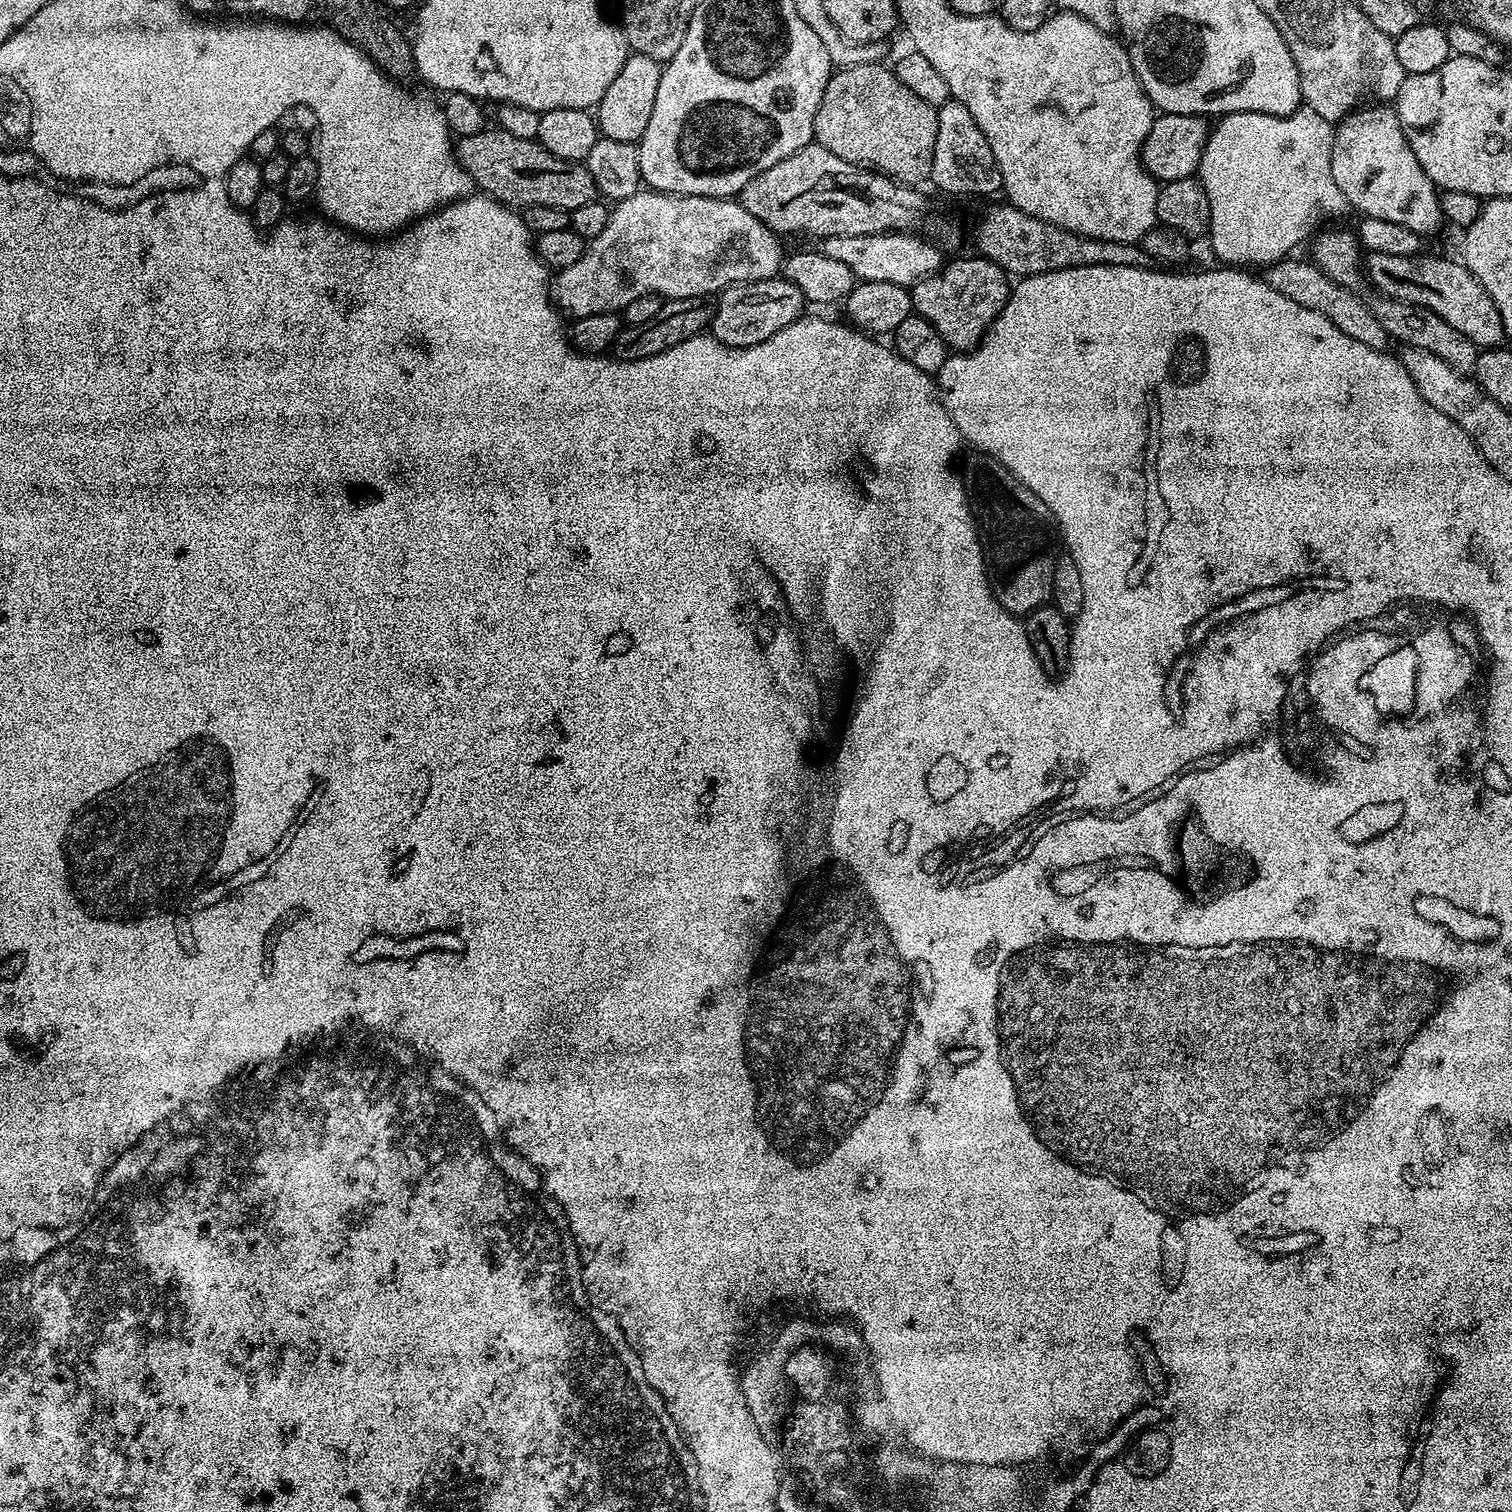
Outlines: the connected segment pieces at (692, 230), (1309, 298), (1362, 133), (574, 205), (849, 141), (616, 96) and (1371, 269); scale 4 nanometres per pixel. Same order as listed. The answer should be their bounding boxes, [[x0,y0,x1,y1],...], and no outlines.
[[550,190,782,317],[1262,258,1390,352],[1330,106,1445,234],[454,126,598,212],[814,62,938,186],[594,55,661,144],[1362,252,1505,349]]

